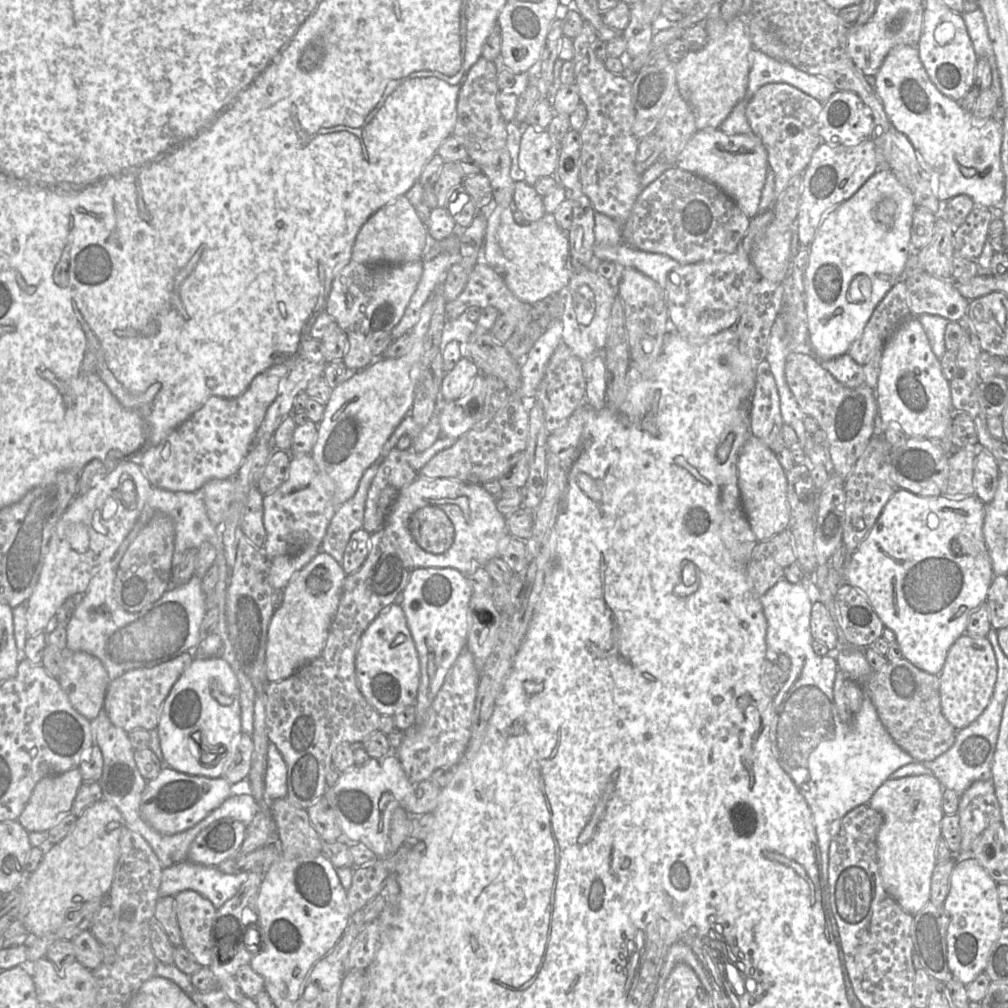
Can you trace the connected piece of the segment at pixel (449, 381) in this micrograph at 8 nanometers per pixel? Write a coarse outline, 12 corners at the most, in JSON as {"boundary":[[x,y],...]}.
{"boundary":[[461,357],[443,377],[442,400],[464,395],[478,374],[472,360]]}

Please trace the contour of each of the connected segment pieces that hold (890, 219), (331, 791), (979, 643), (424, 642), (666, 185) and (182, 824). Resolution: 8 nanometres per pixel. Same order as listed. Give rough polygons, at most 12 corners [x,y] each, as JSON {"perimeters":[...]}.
{"perimeters":[[[878,169],[822,218],[808,343],[848,353],[912,253],[912,193]],[[395,753],[342,771],[324,796],[348,846],[385,858],[413,791]],[[965,633],[938,676],[942,713],[957,730],[993,695],[995,652]],[[411,572],[399,603],[418,653],[416,724],[466,648],[472,589]],[[671,166],[639,194],[622,241],[680,264],[737,251],[751,219]],[[163,766],[147,781],[140,814],[172,835],[230,795],[223,777]]]}

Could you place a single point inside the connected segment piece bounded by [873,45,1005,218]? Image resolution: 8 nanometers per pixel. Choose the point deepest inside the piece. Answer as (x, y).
(964, 151)

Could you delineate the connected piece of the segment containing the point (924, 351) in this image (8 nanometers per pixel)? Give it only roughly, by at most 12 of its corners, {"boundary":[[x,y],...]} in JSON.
{"boundary":[[919,316],[885,342],[879,423],[941,440],[952,398]]}

